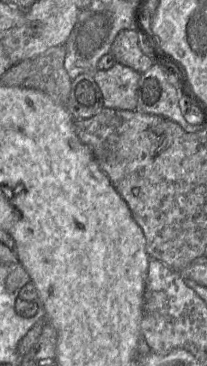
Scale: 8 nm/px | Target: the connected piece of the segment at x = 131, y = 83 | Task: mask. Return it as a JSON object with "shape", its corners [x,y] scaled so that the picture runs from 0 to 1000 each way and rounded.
{"shape":[[[570,169],[522,191],[473,191],[454,219],[488,246],[502,292],[657,301],[676,208],[681,199]]]}

